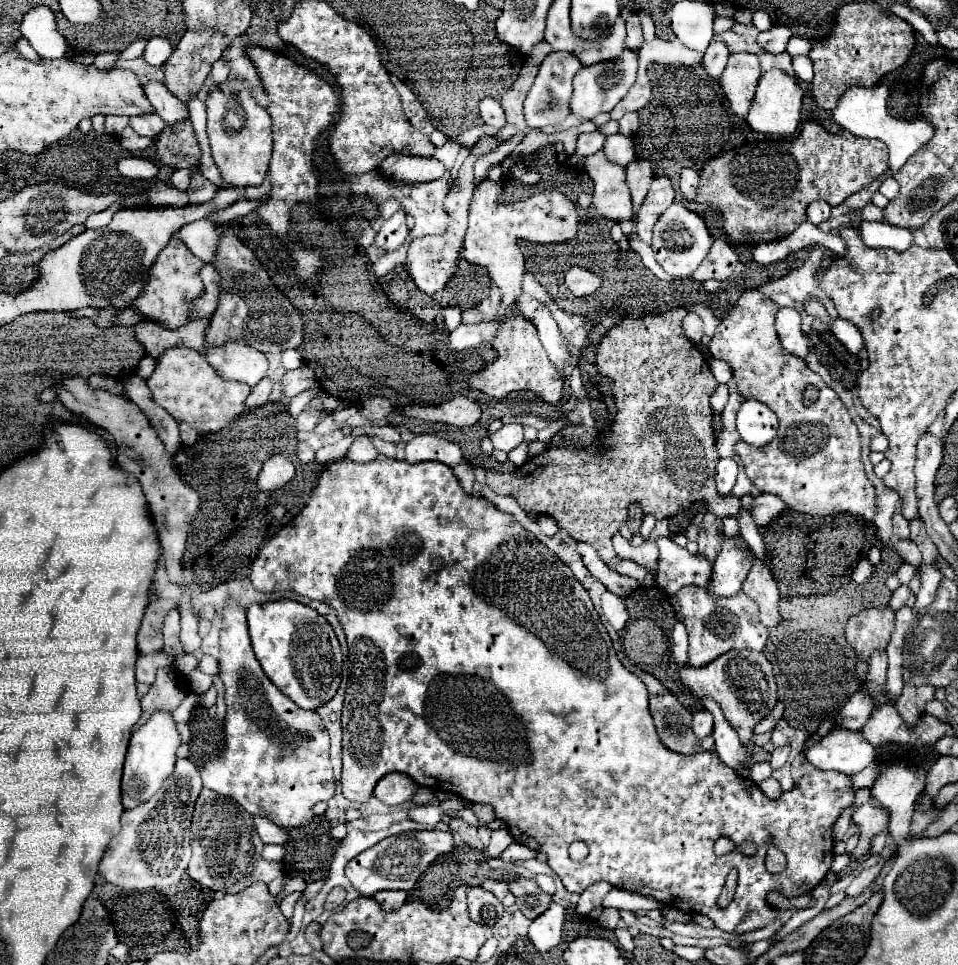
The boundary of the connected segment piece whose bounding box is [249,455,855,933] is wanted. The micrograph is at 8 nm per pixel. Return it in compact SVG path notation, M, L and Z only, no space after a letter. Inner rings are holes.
M379 455L367 463L355 463L347 457L329 461L321 467L317 483L311 491L307 505L301 513L285 525L275 537L271 537L251 565L251 583L261 593L271 591L295 591L297 595L329 603L339 617L339 623L347 635L351 675L345 691L343 703L343 777L341 791L349 801L363 803L373 795L373 789L381 777L393 771L401 771L413 777L415 783L455 793L469 803L489 803L495 807L497 819L507 821L509 833L515 841L541 851L551 863L547 863L563 881L565 889L571 893L583 893L589 885L607 881L613 887L621 887L633 893L649 895L663 901L669 907L677 907L685 913L701 913L715 921L715 925L727 933L747 933L761 929L777 919L781 913L777 907L769 907L767 893L771 889L781 889L785 897L797 897L813 891L829 873L833 861L833 823L841 809L853 803L853 787L849 775L811 771L801 777L801 781L791 789L781 793L779 799L769 799L751 781L735 773L735 769L721 763L715 751L701 751L693 755L681 755L667 749L655 733L655 723L649 715L647 689L643 681L619 663L617 653L611 645L609 633L603 627L597 611L593 609L587 589L573 577L569 567L549 551L535 535L525 531L509 513L499 511L487 499L471 497L463 491L453 469L437 461L407 463L393 457ZM529 729L535 729L535 761L529 753ZM719 835L727 835L737 847L745 841L757 845L755 855L739 853L735 847L731 853L717 857L713 853L713 843ZM773 837L777 849L787 857L787 867L779 875L771 875L765 869L767 839ZM573 841L583 841L589 847L589 855L579 863L569 859L569 845ZM731 869L737 869L739 881L733 901L727 907L719 907L717 899L727 881Z

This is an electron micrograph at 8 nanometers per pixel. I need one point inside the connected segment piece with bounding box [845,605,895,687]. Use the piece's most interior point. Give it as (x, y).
(869, 631)

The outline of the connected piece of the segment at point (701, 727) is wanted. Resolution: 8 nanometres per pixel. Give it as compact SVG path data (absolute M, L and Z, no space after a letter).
M697 711L693 713L693 733L697 739L703 739L713 733L713 715L709 711Z

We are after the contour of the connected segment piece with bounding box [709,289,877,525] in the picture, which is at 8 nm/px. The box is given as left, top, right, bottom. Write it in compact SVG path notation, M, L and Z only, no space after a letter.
M747 289L729 317L721 321L709 343L711 355L733 367L733 377L737 381L739 393L745 399L753 397L763 401L779 417L779 435L767 447L755 449L741 441L737 443L735 451L743 459L747 477L755 483L755 487L763 493L779 495L791 509L809 513L813 517L851 513L863 517L869 525L873 525L873 517L877 513L877 493L873 483L867 479L861 463L861 435L857 431L857 425L853 423L847 407L841 403L837 393L827 387L815 371L809 369L805 359L783 349L775 331L777 309L779 305L763 297L757 289Z

